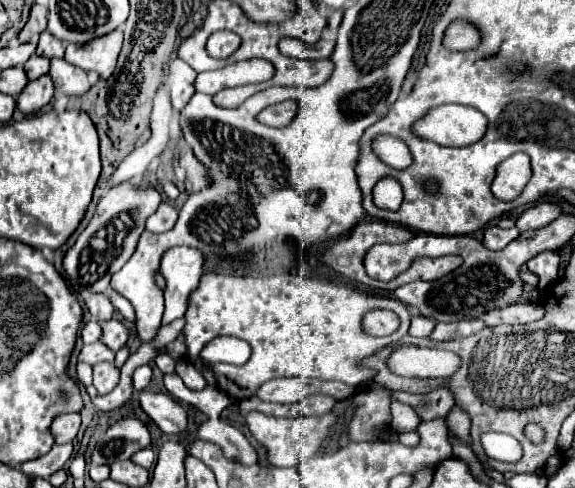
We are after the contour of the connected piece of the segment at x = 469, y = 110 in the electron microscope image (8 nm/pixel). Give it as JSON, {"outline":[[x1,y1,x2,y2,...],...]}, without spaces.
{"outline":[[440,105,430,109,412,125,412,133,420,139,446,147,466,147,484,137,488,119,474,107]]}

